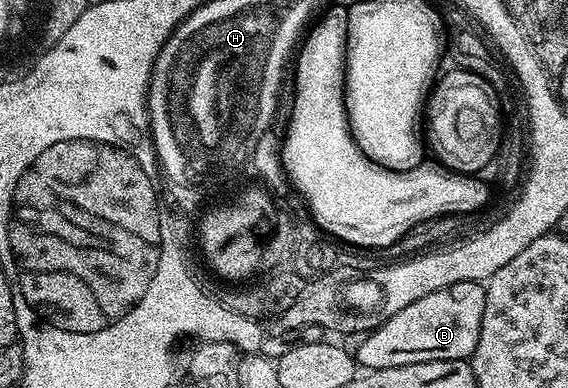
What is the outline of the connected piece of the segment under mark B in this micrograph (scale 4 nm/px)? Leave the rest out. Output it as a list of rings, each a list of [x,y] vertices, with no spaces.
[[[460,282],[451,288],[436,290],[412,306],[404,306],[400,314],[392,314],[388,322],[365,333],[358,344],[356,360],[363,369],[408,366],[433,360],[464,360],[474,355],[484,318],[485,287],[479,282]]]

